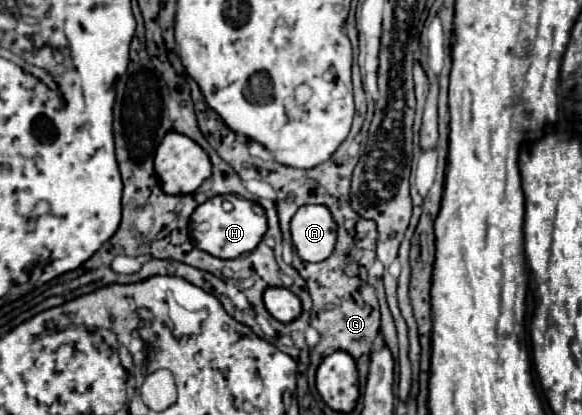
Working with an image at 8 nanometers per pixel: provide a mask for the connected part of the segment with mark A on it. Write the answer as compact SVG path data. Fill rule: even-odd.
M322 204L302 206L294 214L290 230L294 248L304 262L322 262L332 254L338 224L334 222L326 206Z

